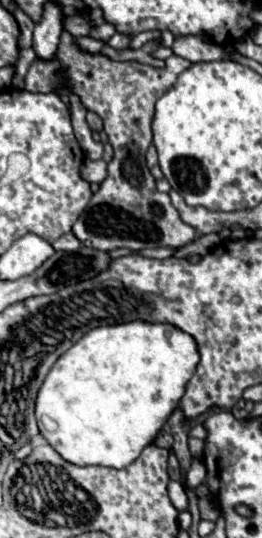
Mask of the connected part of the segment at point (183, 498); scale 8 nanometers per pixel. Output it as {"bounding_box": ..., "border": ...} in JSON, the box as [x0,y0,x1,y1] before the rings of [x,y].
{"bounding_box":[168,482,190,512],"border":[[[170,482],[168,486],[168,494],[170,494],[170,502],[176,506],[176,510],[180,512],[186,512],[190,506],[188,506],[188,496],[186,496],[186,490],[180,482]]]}

